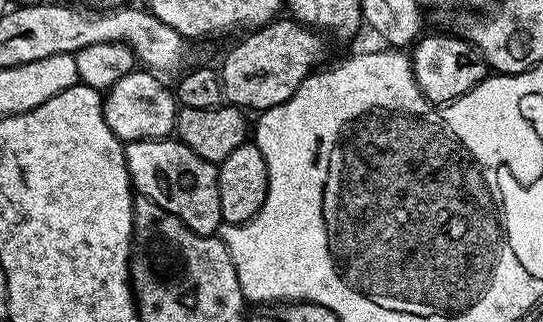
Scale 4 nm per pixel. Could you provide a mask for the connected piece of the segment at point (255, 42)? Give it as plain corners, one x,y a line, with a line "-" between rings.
279,16
267,26
259,26
258,29
249,31
239,38
242,39
227,52
226,59
223,60
222,66
220,65
220,73
222,87
226,93
226,102
231,106
245,108
247,111
261,112
276,104
287,102
296,92
296,88
300,88
302,81
309,74
315,73
319,65
317,62
322,58
323,35
309,26
294,21
289,16

